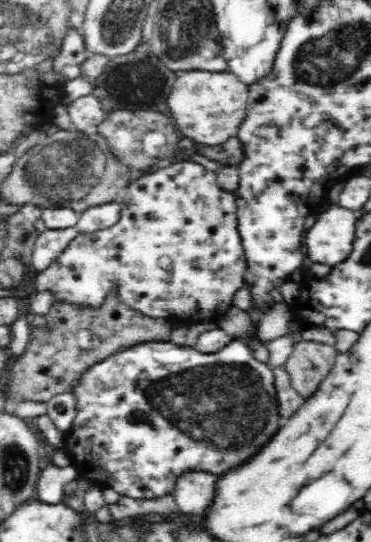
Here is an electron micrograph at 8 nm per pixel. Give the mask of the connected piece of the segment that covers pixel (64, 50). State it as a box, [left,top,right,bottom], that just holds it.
[51,28,89,81]

